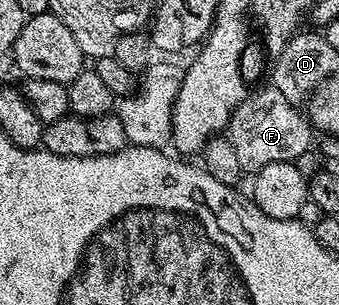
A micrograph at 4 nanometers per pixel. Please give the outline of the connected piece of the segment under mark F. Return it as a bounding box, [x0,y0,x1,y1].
[226,87,314,171]

